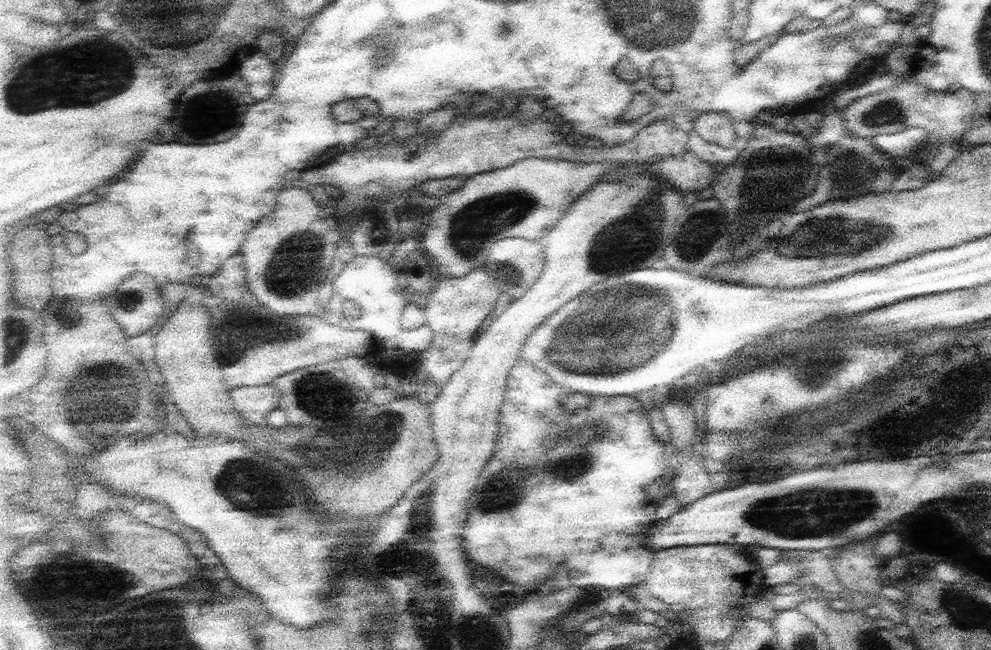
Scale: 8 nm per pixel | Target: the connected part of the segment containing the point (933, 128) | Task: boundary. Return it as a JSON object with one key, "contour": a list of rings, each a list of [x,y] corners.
{"contour":[[[907,73],[903,80],[890,90],[856,99],[846,106],[843,110],[845,134],[872,139],[877,134],[892,134],[906,128],[924,129],[930,134],[935,134],[942,144],[938,147],[935,157],[928,158],[928,176],[925,180],[925,184],[928,185],[960,154],[958,149],[969,131],[975,104],[971,90],[959,88],[956,91],[932,92],[923,84],[915,82]]]}

